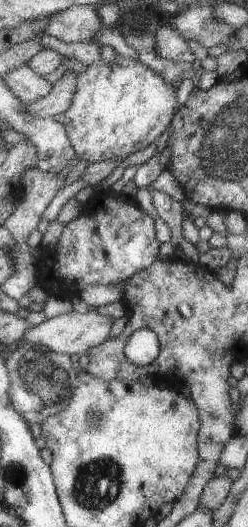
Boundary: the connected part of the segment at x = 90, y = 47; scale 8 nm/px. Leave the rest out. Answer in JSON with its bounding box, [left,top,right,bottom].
[35,31,101,66]

